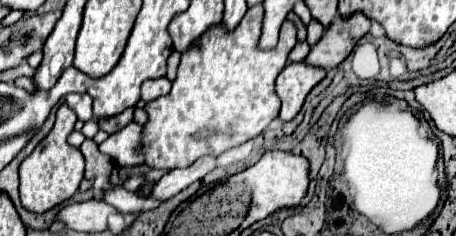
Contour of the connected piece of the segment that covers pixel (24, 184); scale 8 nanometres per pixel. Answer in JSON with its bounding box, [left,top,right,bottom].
[19,104,85,212]

